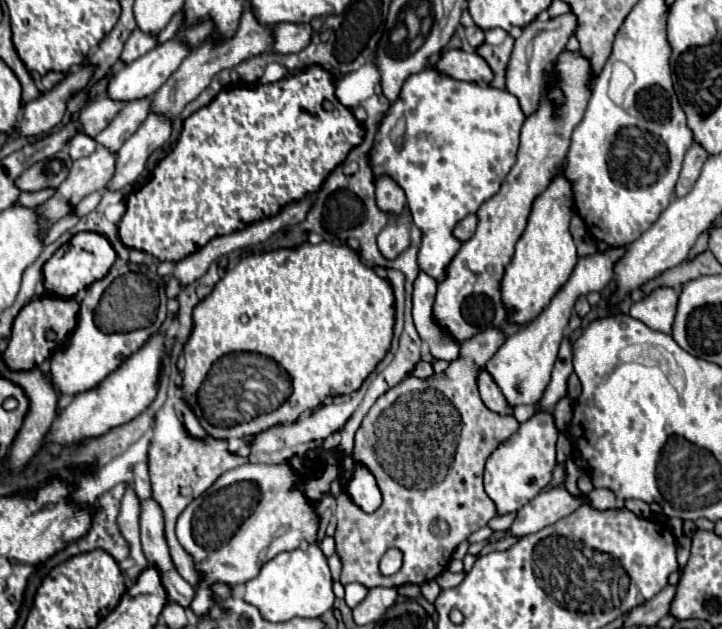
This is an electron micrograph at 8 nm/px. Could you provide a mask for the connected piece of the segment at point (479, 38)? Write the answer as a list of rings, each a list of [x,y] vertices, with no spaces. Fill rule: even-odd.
[[[476,25],[468,27],[468,29],[466,29],[466,41],[468,41],[468,45],[470,45],[472,49],[478,49],[478,47],[484,43],[484,31],[482,31],[480,27],[476,27]]]

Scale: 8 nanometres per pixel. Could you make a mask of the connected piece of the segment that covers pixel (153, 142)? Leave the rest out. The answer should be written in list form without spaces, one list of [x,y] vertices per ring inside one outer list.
[[[148,115],[148,119],[140,125],[140,129],[116,151],[116,169],[112,179],[108,181],[108,191],[120,191],[122,187],[134,183],[146,167],[148,157],[154,149],[164,145],[170,137],[172,121],[162,115]]]

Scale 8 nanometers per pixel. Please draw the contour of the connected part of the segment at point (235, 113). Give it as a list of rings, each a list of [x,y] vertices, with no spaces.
[[[308,67],[304,69],[302,73],[296,73],[296,75],[288,75],[286,79],[282,81],[276,81],[276,83],[268,83],[268,85],[252,85],[252,87],[234,87],[234,89],[228,89],[228,91],[222,91],[208,107],[202,107],[200,111],[196,111],[194,115],[190,115],[186,121],[184,121],[184,127],[182,127],[182,133],[180,133],[180,139],[178,139],[178,147],[174,147],[166,159],[162,159],[154,173],[152,173],[152,179],[138,191],[130,193],[128,199],[126,199],[126,213],[120,221],[120,239],[126,247],[134,247],[138,251],[144,251],[144,253],[152,253],[154,257],[158,257],[160,261],[180,261],[184,259],[186,255],[198,251],[200,247],[204,247],[210,239],[214,237],[220,237],[220,235],[228,235],[228,233],[234,233],[236,229],[244,229],[248,227],[250,223],[256,223],[264,217],[272,217],[276,215],[284,205],[292,203],[292,201],[298,201],[302,197],[306,197],[308,193],[314,193],[322,187],[324,179],[340,165],[344,163],[348,151],[352,151],[352,147],[360,145],[364,139],[364,127],[362,123],[354,117],[352,109],[344,107],[338,97],[334,95],[334,77],[332,73],[324,71],[322,67]]]

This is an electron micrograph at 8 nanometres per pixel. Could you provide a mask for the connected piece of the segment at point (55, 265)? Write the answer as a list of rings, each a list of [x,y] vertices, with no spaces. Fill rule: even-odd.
[[[96,231],[76,233],[44,265],[44,277],[46,277],[44,287],[46,287],[48,293],[58,295],[58,297],[74,297],[78,291],[86,289],[90,283],[102,279],[110,271],[116,257],[118,255],[116,255],[116,251],[114,251],[114,247],[112,247],[112,243],[108,241],[106,235],[100,235]]]

